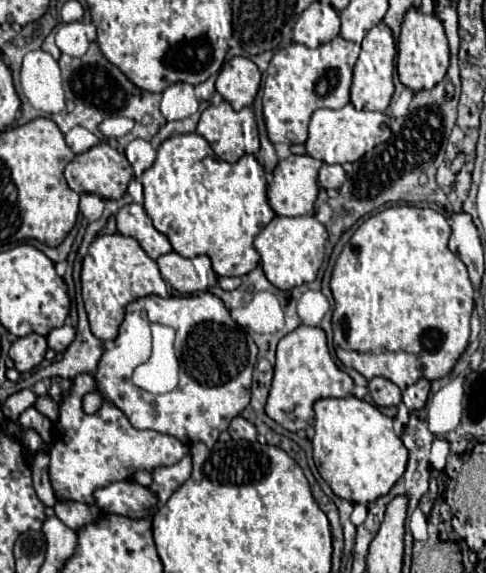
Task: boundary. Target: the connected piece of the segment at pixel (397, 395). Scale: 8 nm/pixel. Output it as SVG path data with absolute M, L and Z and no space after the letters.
M374 377L368 383L368 389L370 389L374 403L380 407L396 407L402 401L402 391L384 377Z

